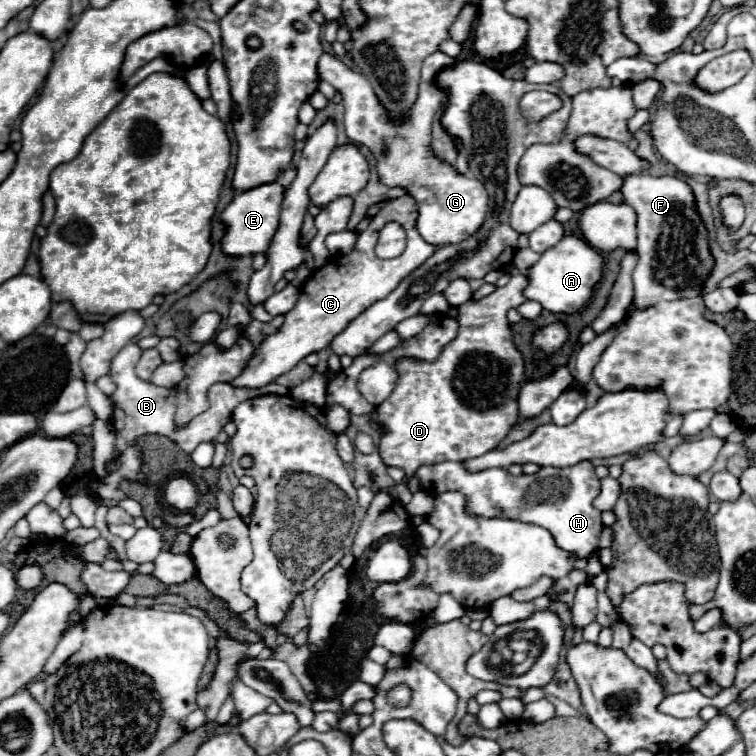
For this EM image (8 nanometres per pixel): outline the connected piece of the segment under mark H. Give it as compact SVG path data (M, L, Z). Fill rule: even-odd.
M439 462L431 466L421 466L417 470L421 488L429 494L441 494L449 490L465 492L469 500L467 508L479 516L493 518L513 518L521 522L531 522L547 528L557 546L577 554L577 558L587 556L597 548L599 534L603 530L601 510L593 508L593 500L599 496L601 482L595 474L591 462L579 462L571 468L551 468L543 466L535 474L513 476L505 468L487 468L481 472L469 472L463 462Z

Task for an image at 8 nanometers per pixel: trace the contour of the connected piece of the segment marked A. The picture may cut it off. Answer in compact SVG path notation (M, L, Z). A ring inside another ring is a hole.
M565 236L557 246L543 252L539 262L529 270L529 284L525 288L525 298L539 302L549 312L573 314L579 312L591 298L595 284L603 272L601 254L577 236Z

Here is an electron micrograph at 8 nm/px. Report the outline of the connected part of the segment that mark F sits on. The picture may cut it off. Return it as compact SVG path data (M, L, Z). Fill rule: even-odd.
M627 176L621 188L623 198L637 212L637 266L633 270L637 310L647 310L657 302L701 296L703 282L713 270L709 234L695 208L693 188L675 176Z

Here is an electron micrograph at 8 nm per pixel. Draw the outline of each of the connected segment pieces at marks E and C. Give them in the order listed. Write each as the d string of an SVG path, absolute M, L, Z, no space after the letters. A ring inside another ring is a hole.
M267 182L251 190L235 192L233 202L221 214L221 220L227 224L227 232L223 238L223 250L229 256L259 254L259 252L269 250L269 244L275 232L279 230L279 210L281 210L283 192L285 188L281 186L281 182Z
M403 194L401 198L389 202L385 208L381 208L381 212L379 212L379 214L371 220L371 224L367 226L367 230L361 232L361 236L359 236L359 240L357 240L357 244L355 244L355 248L353 248L353 252L349 252L349 254L345 254L345 256L331 258L323 268L319 268L319 270L313 272L311 280L301 288L301 296L299 296L299 300L297 300L297 306L295 306L291 312L285 314L285 322L283 322L283 326L279 328L279 332L273 334L273 336L269 336L269 338L263 342L263 346L259 348L259 352L257 352L257 354L249 360L249 364L245 366L245 372L243 372L237 380L231 380L231 384L233 384L233 386L245 386L245 388L259 388L259 386L265 386L265 384L273 382L277 376L289 372L289 370L291 370L299 360L303 360L307 354L319 352L319 350L327 348L329 342L333 340L333 336L337 336L339 332L343 332L351 320L355 320L355 318L357 318L363 310L367 310L373 302L377 302L377 300L385 298L389 292L393 292L393 290L399 286L399 282L401 282L403 278L407 278L407 276L409 276L413 270L417 270L429 256L433 256L433 252L435 252L439 246L429 244L429 242L425 242L425 240L421 238L421 234L417 232L417 216L419 216L419 206L417 206L415 198L409 196L409 194ZM389 220L397 220L397 222L405 228L405 232L407 232L407 248L405 248L405 252L403 252L401 256L397 256L397 258L381 260L381 258L375 256L375 250L373 250L373 248L375 248L379 230L381 230L383 224L389 222Z

